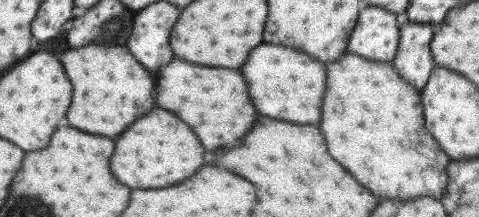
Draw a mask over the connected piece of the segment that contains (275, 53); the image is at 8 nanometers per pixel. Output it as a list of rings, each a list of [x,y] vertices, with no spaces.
[[[260,45],[256,53],[252,53],[252,61],[240,69],[248,81],[252,81],[252,97],[256,97],[256,109],[260,109],[260,115],[272,117],[272,119],[282,119],[282,121],[292,121],[292,123],[318,123],[322,119],[322,107],[324,89],[326,89],[326,67],[325,63],[310,55],[298,53],[294,49],[288,49],[284,45]]]

